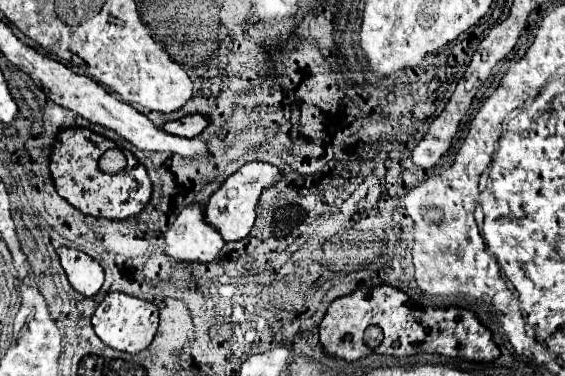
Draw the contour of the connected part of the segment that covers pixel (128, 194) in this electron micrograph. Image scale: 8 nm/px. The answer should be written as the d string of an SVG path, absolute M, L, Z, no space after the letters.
M68 127L62 129L56 135L56 141L52 145L50 153L50 175L54 181L54 187L62 199L66 199L72 207L80 209L86 215L92 217L108 217L108 219L126 219L130 215L140 213L152 195L152 185L146 175L146 169L132 161L132 153L128 153L128 165L116 173L108 175L98 169L100 155L114 147L112 141L108 141L102 135L92 133L90 129L82 127Z

